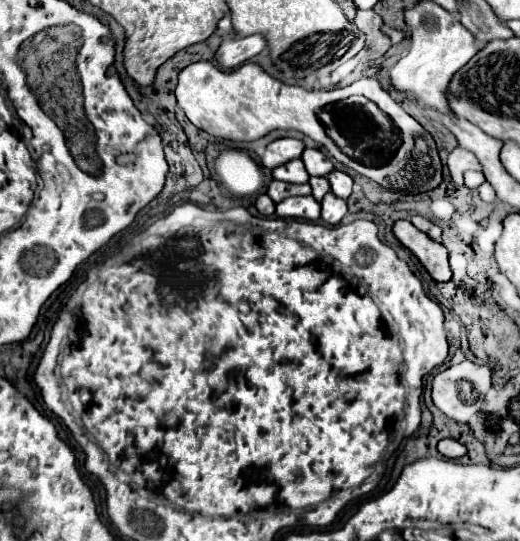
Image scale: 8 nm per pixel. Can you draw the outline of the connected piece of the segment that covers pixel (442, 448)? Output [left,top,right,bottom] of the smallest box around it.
[437,438,467,458]

